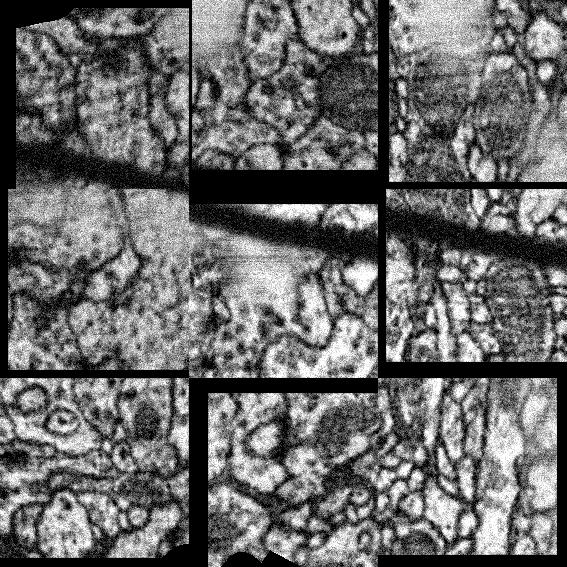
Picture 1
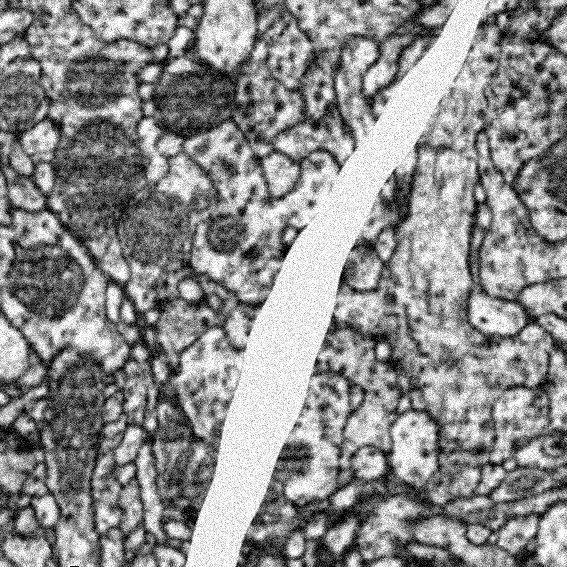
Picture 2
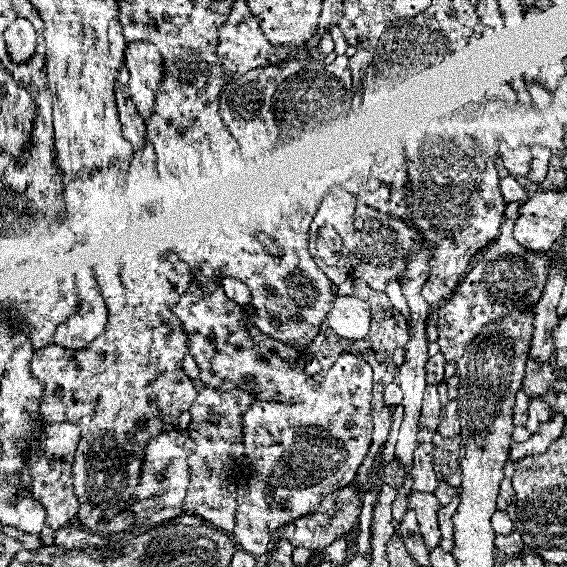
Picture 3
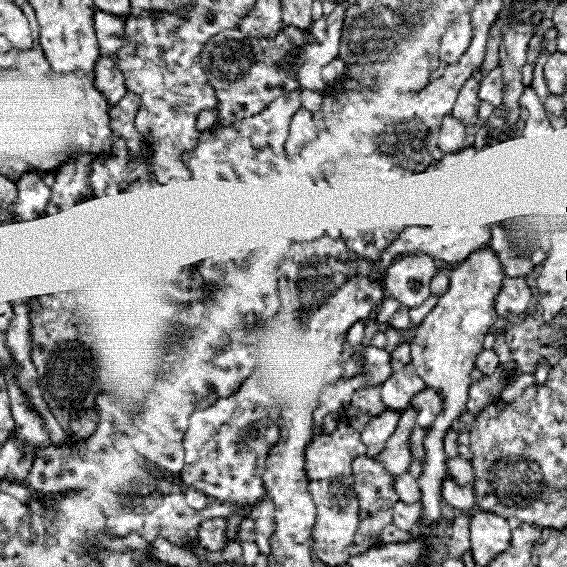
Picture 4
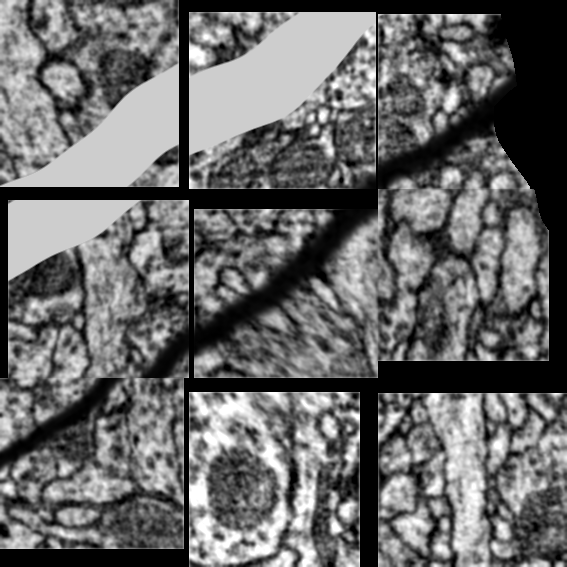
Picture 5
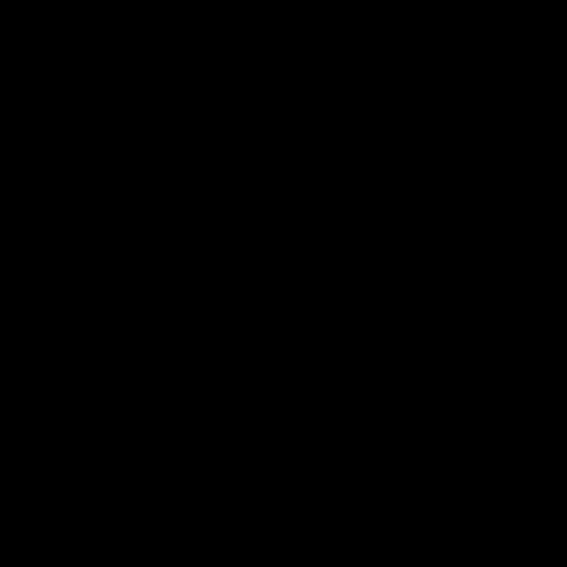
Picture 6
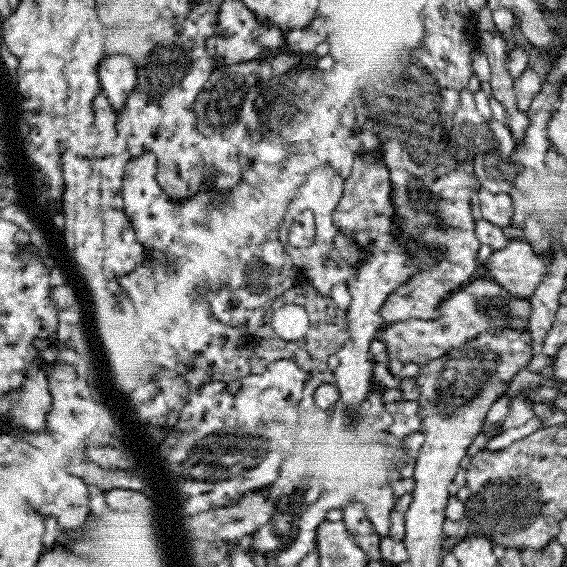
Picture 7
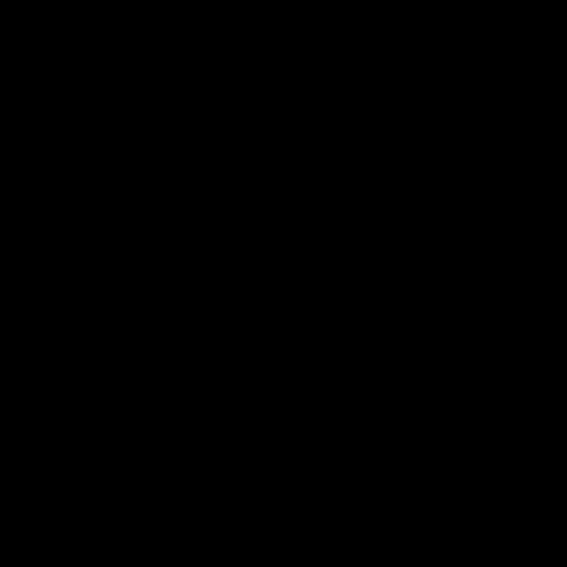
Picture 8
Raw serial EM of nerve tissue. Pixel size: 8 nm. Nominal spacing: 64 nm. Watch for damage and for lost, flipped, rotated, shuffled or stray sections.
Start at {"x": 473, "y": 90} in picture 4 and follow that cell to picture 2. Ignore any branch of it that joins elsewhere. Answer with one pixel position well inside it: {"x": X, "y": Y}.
{"x": 43, "y": 136}

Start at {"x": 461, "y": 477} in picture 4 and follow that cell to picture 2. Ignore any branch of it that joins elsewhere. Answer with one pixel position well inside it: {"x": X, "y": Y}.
{"x": 47, "y": 511}

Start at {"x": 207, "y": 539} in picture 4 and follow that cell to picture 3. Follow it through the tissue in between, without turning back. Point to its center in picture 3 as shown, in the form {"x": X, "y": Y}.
{"x": 300, "y": 558}

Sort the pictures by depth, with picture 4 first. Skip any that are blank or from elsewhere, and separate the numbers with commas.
4, 5, 7, 3, 1, 2

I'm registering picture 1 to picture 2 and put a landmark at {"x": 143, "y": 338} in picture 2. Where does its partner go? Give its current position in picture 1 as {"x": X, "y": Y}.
{"x": 439, "y": 258}

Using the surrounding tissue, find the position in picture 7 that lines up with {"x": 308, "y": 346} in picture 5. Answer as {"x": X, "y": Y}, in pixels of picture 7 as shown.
{"x": 305, "y": 334}

